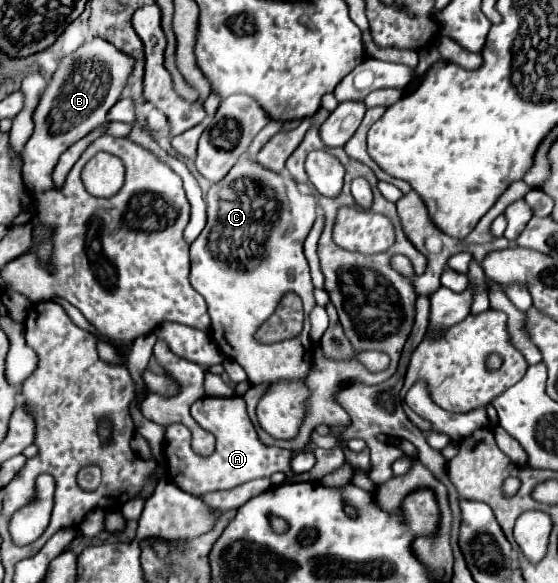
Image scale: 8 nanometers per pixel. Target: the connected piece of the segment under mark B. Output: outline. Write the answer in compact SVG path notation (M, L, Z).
M91 38L73 56L61 60L33 114L33 136L23 150L22 176L25 186L31 192L45 192L53 188L51 172L59 156L71 144L105 122L105 114L119 100L131 70L133 58L119 52L115 46L101 38Z

